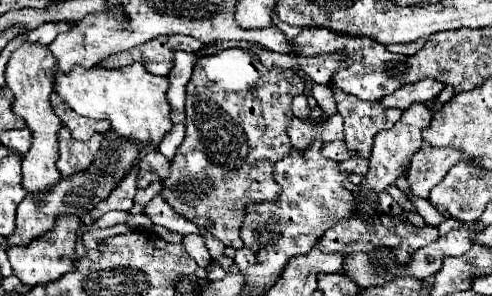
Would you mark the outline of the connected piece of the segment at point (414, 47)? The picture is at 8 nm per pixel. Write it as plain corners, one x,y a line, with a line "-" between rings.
419,38
415,42
400,43
400,44
389,44
386,48
390,52
399,53
402,55
414,55
422,49
422,45
425,45
426,40

